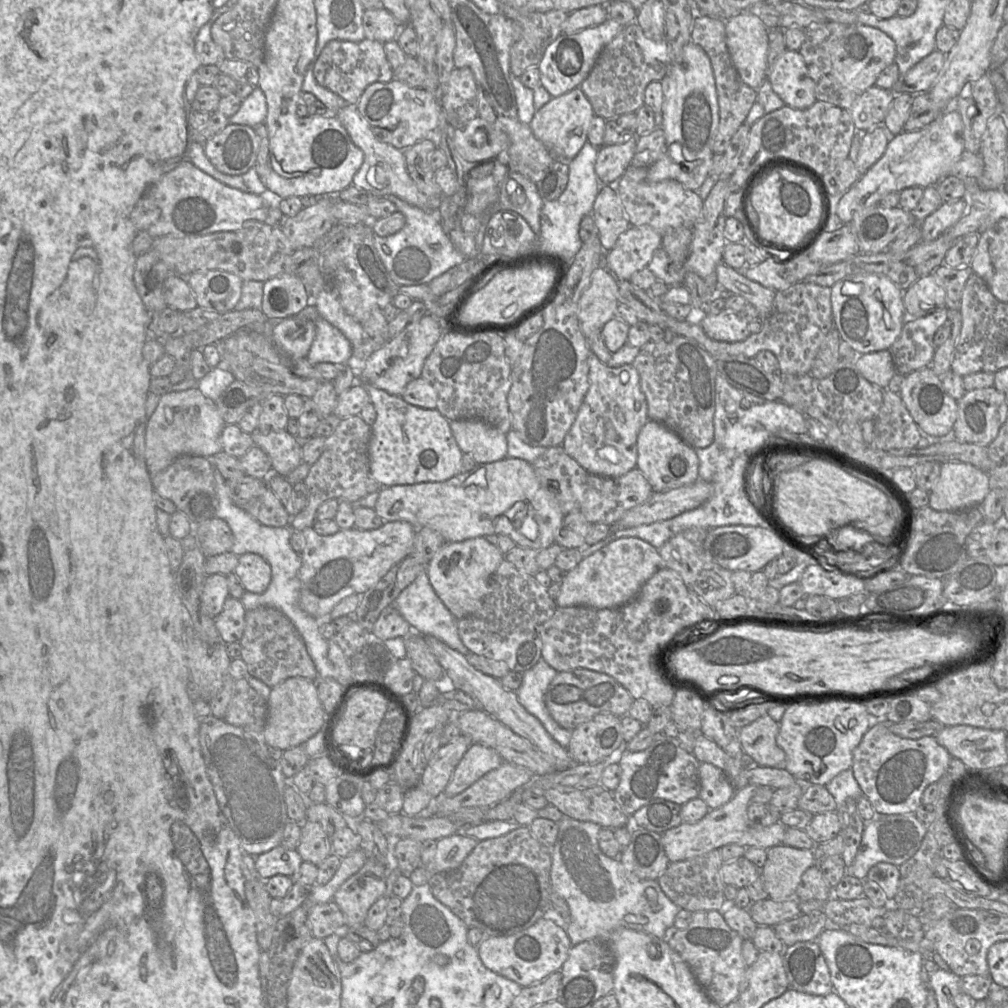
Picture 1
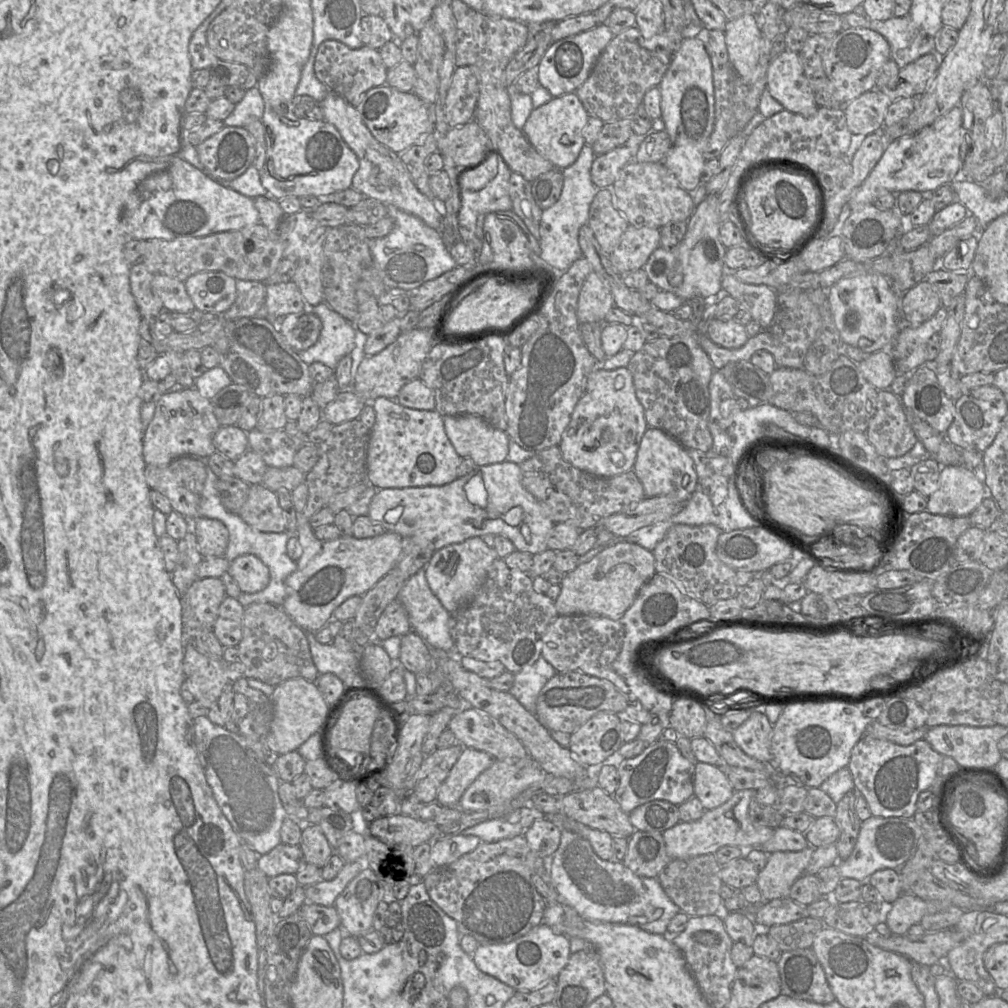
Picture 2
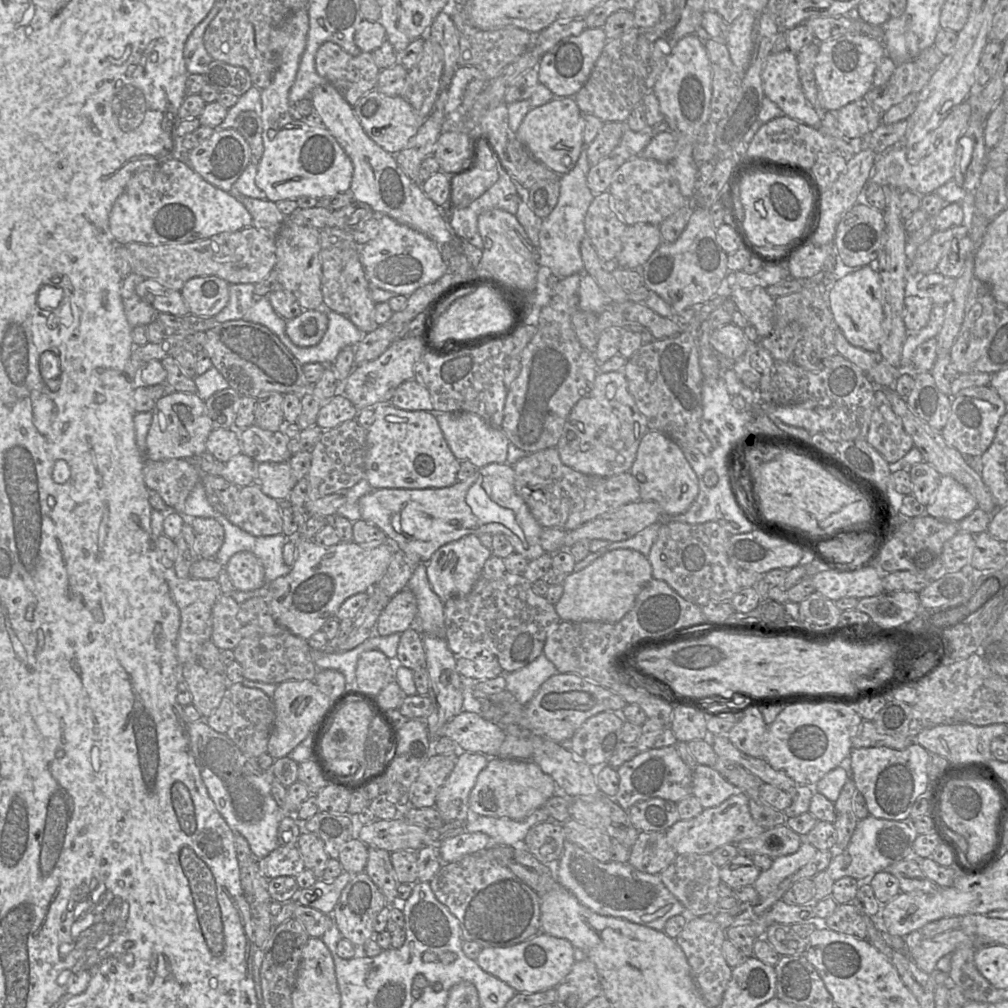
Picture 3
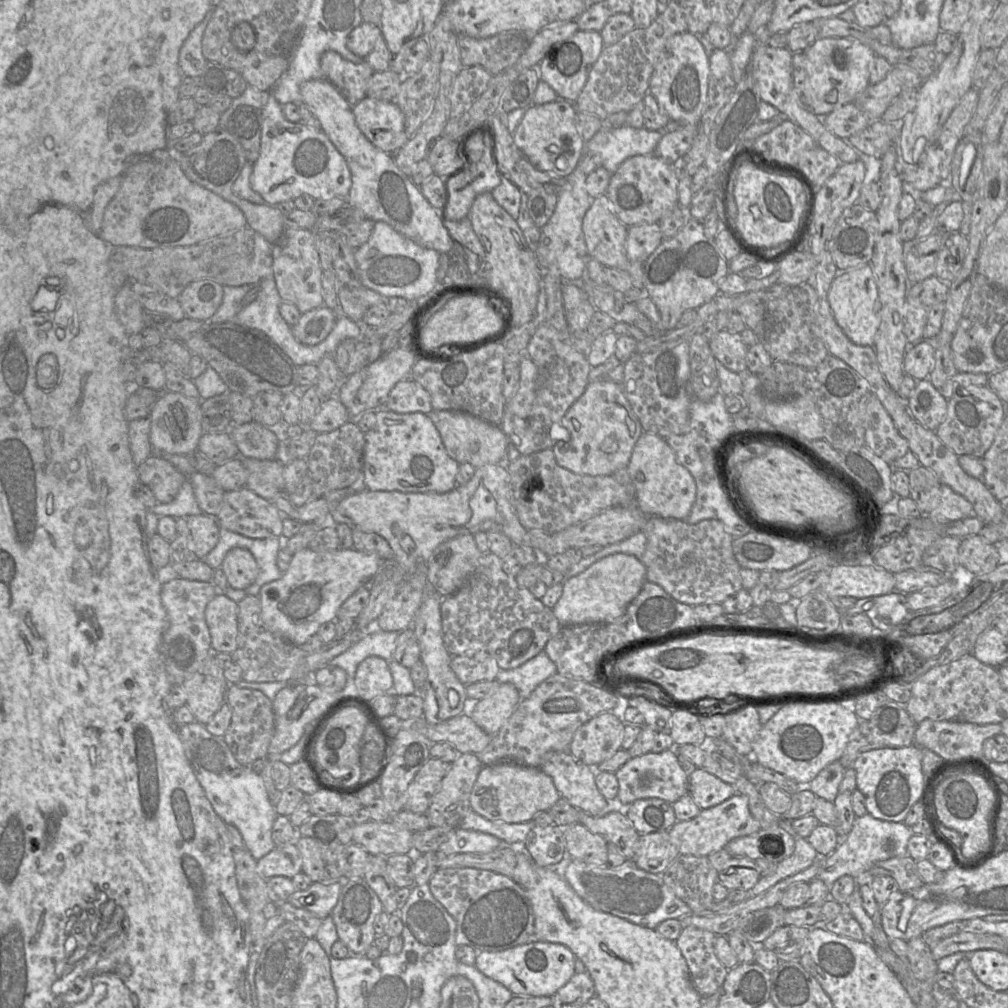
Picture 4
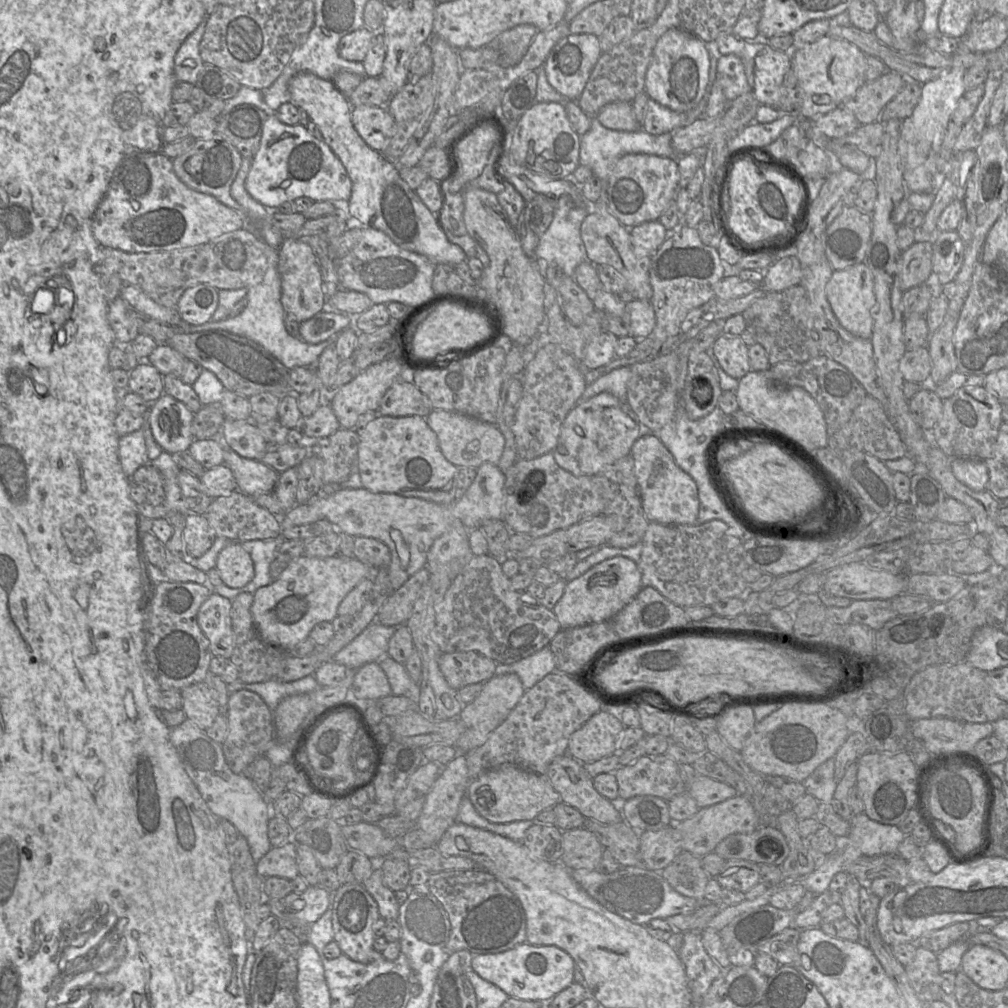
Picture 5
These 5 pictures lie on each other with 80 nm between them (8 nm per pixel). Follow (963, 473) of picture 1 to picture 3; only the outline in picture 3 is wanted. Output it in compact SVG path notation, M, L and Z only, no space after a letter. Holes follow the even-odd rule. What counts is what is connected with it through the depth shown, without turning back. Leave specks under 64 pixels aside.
M941 476L925 512L940 520L959 522L977 507L975 498L962 484L951 476Z

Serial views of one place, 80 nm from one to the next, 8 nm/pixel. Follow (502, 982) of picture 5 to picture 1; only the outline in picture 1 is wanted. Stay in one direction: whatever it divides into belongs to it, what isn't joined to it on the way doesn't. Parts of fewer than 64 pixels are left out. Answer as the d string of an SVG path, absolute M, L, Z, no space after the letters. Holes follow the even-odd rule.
M542 917L530 927L508 936L487 937L478 945L478 955L490 971L510 979L522 988L541 982L561 970L572 944L564 929Z

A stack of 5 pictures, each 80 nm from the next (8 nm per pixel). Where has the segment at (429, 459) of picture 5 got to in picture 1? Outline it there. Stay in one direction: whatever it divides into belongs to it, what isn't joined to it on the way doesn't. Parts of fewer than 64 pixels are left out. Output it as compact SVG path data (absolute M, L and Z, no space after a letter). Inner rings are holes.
M364 383L371 403L376 410L376 420L371 426L369 443L370 476L383 487L409 485L424 482L442 482L461 473L463 452L458 446L447 420L436 408L425 409L407 403L401 396Z

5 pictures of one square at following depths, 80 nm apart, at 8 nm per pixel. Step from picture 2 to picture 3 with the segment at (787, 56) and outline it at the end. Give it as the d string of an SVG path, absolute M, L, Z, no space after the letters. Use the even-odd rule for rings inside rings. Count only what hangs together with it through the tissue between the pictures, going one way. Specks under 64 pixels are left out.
M785 50L768 56L762 70L764 94L776 103L784 114L808 126L819 128L822 110L815 108L805 97L799 77L797 53Z

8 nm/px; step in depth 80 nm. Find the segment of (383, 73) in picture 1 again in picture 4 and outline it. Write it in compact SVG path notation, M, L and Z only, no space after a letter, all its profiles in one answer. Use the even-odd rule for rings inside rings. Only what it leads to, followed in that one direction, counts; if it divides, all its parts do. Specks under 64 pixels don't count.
M329 50L322 54L320 65L324 78L329 80L344 95L351 106L367 96L368 84L375 71L365 59L361 63L353 63L343 58L339 53Z

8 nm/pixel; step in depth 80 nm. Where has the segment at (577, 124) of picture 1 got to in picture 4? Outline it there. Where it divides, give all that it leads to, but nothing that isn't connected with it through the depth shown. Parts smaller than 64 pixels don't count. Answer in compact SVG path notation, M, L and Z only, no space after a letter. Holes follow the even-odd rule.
M566 100L531 105L513 133L514 142L536 168L559 177L568 177L578 166L585 148L576 126L576 114L575 104Z

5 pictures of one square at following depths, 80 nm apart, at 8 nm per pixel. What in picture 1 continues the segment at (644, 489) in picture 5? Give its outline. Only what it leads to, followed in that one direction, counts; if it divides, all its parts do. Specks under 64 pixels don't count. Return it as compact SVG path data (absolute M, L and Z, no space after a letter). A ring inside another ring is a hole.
M648 420L637 437L637 464L653 492L663 492L697 481L699 459L695 449L662 423Z

